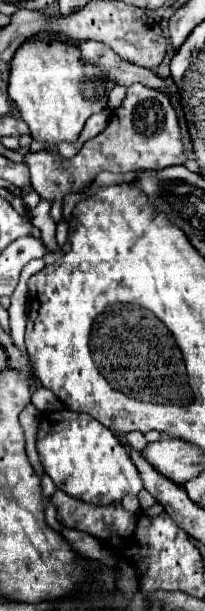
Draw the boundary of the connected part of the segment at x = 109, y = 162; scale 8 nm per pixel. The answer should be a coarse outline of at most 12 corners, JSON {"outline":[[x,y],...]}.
{"outline":[[129,87],[107,129],[67,167],[25,153],[33,189],[61,201],[99,171],[185,165],[167,95]]}

